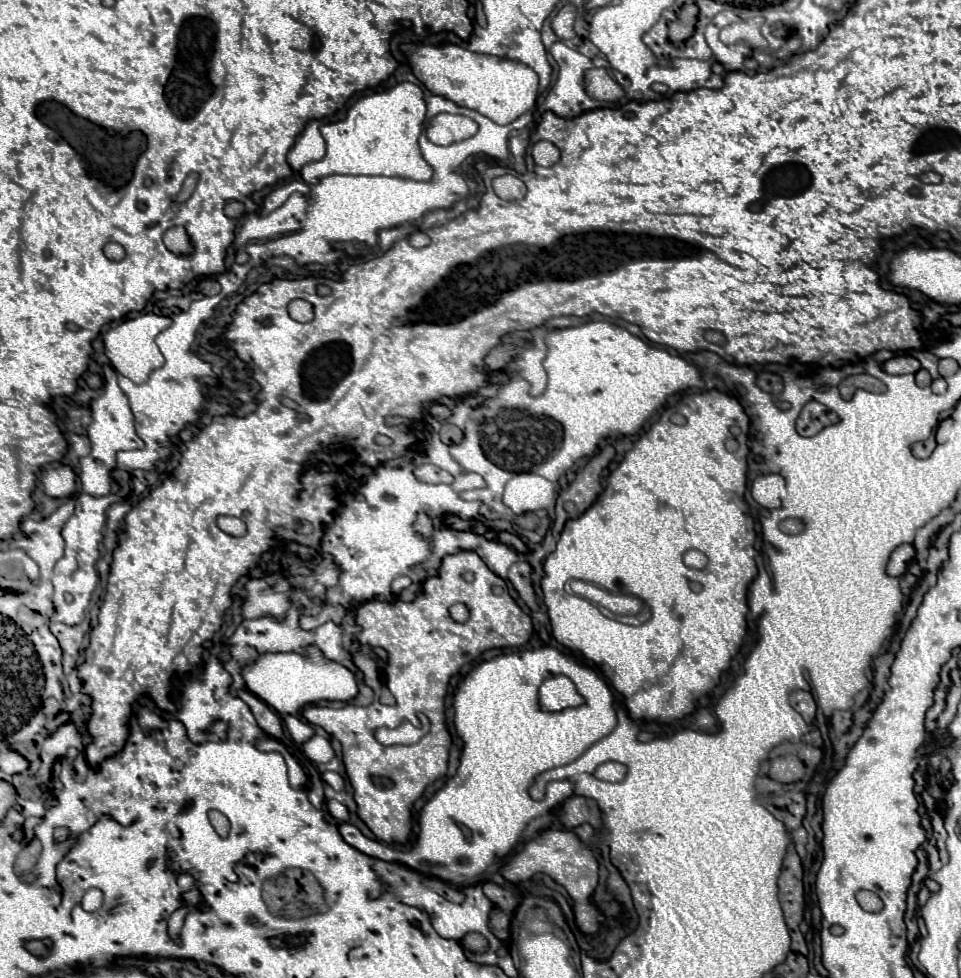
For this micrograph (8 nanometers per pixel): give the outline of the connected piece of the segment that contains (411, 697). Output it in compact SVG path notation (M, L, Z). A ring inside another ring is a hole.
M452 564L452 566L442 566L440 576L426 580L424 592L414 602L396 602L396 604L388 604L388 602L380 602L380 600L366 602L362 606L362 618L358 618L358 624L362 626L362 634L358 634L360 652L354 654L354 662L364 672L366 684L370 688L374 688L372 704L368 704L364 708L350 706L348 710L311 705L304 710L304 718L310 724L322 726L326 732L330 732L342 744L344 766L346 766L350 784L354 788L354 800L358 804L360 820L380 840L384 840L388 844L396 844L396 842L406 844L410 838L410 832L412 832L410 810L412 810L414 800L418 800L422 796L422 792L426 790L428 784L432 784L436 778L440 778L448 772L448 752L452 748L452 738L446 728L444 696L446 696L450 678L454 674L458 674L466 662L478 658L482 652L486 652L490 648L514 648L514 646L526 644L532 634L532 620L522 608L518 608L516 602L512 602L506 580L496 576L494 572L490 572L490 568L486 564L468 564L468 566ZM462 572L472 572L474 580L466 582L462 578ZM458 602L462 602L470 612L470 618L466 622L452 620L452 616L448 612L450 606L454 606ZM372 646L382 646L384 650L388 650L388 664L384 664L382 660L378 660L372 654L372 650L370 650ZM384 690L388 690L394 696L392 706L380 704L380 694ZM418 714L426 714L432 722L430 732L424 738L420 738L418 744L410 744L406 748L386 748L374 738L374 732L378 728L398 728L404 720L408 720L414 726L420 726Z

